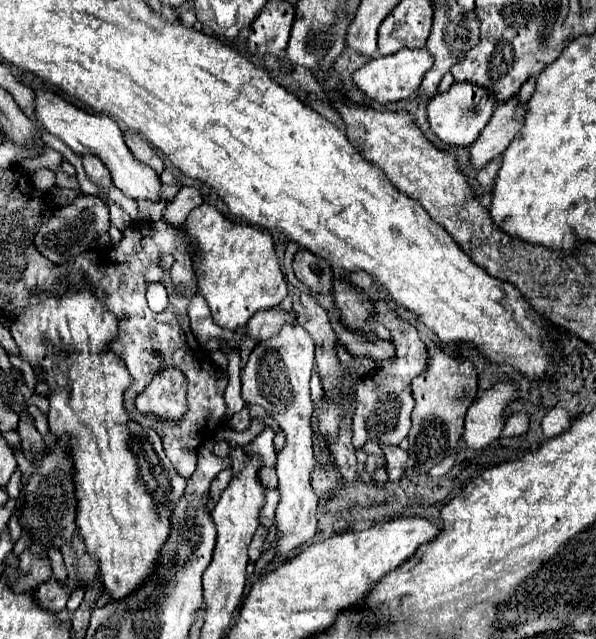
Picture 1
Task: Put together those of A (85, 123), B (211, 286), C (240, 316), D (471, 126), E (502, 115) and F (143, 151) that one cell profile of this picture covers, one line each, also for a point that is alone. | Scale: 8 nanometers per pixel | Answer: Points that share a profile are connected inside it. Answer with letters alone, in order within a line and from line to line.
A
B C
D
E
F

